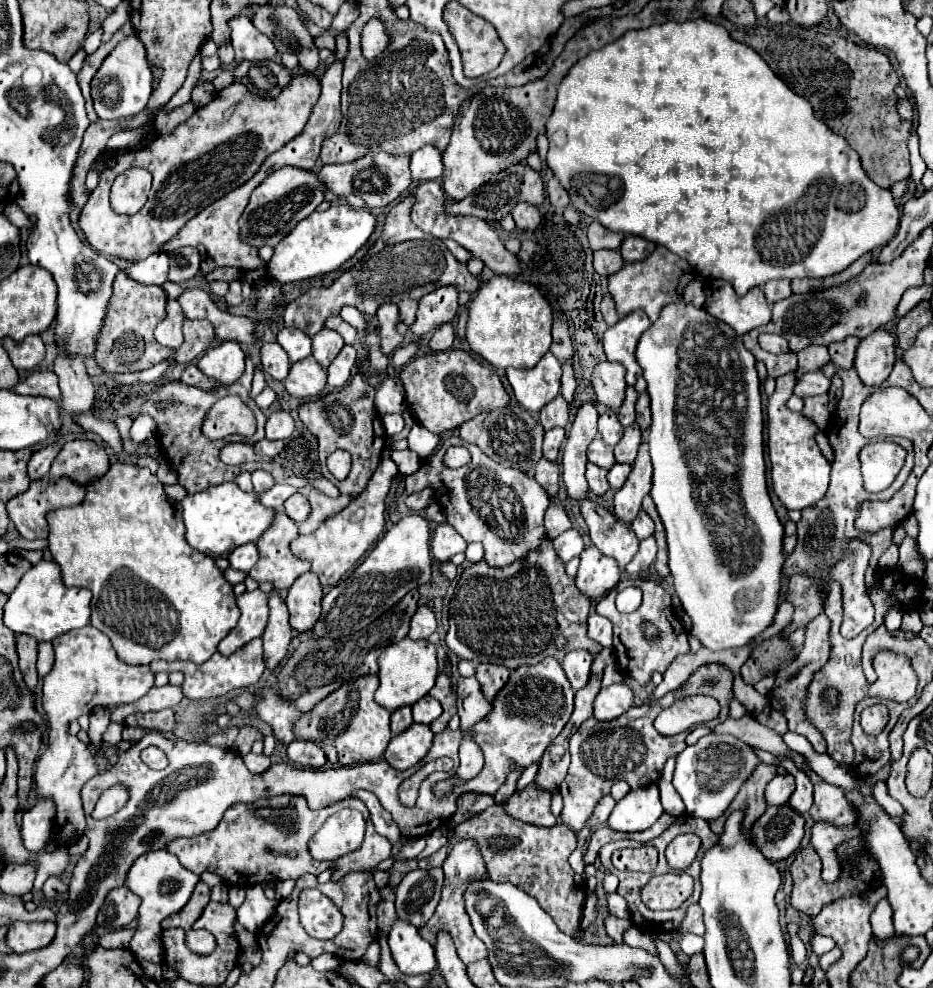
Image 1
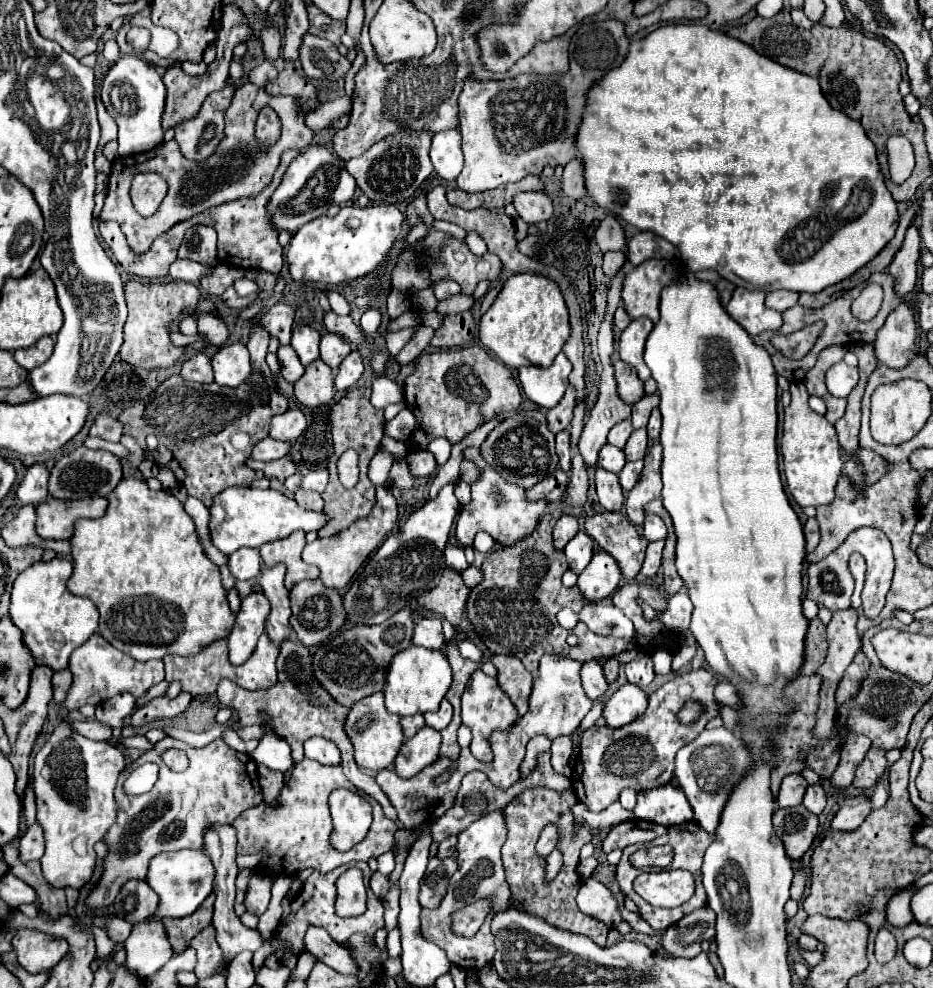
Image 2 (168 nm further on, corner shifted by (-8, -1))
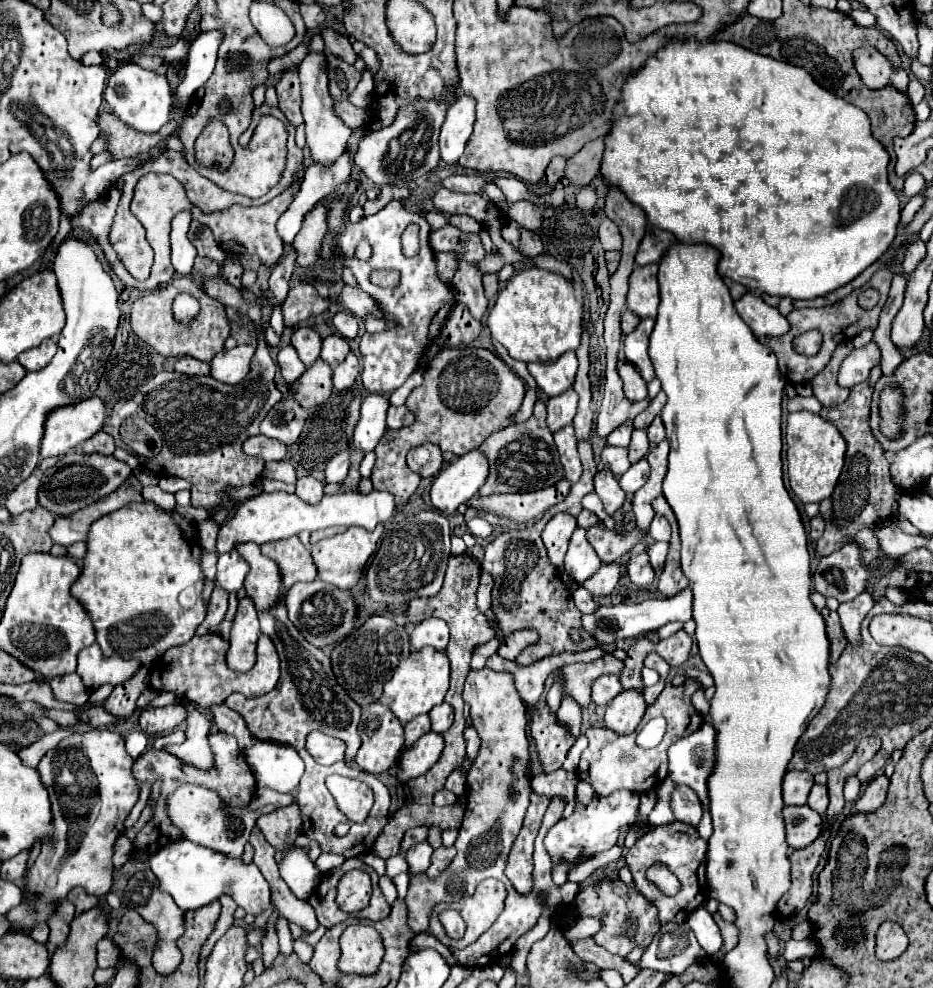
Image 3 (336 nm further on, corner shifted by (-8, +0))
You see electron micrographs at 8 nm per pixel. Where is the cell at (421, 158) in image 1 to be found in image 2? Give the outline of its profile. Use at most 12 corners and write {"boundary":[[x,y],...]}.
{"boundary":[[461,129],[439,131],[431,161],[443,181],[463,169]]}

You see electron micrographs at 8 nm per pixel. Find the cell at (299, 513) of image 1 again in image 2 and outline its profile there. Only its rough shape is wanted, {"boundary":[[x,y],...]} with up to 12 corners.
{"boundary":[[299,489],[295,501],[305,509],[323,509],[323,499],[319,493],[309,489]]}

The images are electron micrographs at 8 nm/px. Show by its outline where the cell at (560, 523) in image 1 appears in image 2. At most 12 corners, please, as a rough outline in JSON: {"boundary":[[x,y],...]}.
{"boundary":[[563,515],[553,527],[553,545],[563,551],[579,531],[577,519]]}

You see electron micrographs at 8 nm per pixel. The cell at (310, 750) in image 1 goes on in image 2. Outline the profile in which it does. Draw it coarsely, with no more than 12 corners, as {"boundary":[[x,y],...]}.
{"boundary":[[323,737],[305,741],[305,757],[339,765],[339,749]]}

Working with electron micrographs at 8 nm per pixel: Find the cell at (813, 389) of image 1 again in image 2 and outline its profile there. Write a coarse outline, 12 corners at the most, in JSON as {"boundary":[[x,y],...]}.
{"boundary":[[845,361],[827,371],[827,389],[847,397],[859,381],[857,367]]}

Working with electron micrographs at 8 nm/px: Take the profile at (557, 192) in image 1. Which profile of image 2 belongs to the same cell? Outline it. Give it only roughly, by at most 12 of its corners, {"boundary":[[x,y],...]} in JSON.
{"boundary":[[583,161],[565,165],[561,189],[571,199],[585,199]]}

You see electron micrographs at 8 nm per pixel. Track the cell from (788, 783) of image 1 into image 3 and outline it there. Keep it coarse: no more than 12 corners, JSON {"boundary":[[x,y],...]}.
{"boundary":[[787,772],[783,778],[783,802],[807,804],[813,774]]}

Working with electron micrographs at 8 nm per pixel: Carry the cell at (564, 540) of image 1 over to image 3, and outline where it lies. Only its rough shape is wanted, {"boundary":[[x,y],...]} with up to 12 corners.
{"boundary":[[577,528],[565,556],[565,570],[583,584],[601,566],[587,542]]}

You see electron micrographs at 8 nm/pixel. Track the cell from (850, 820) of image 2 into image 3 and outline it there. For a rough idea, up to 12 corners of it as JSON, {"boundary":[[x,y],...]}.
{"boundary":[[871,780],[855,800],[853,812],[875,812],[885,802],[889,780]]}

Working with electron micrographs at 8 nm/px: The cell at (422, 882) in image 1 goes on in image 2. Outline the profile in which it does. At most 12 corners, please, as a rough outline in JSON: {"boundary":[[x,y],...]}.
{"boundary":[[455,857],[429,859],[419,901],[423,907],[439,905]]}

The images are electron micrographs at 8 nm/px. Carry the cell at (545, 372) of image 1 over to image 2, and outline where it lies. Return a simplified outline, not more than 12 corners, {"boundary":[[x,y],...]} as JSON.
{"boundary":[[559,353],[551,367],[521,367],[525,395],[551,409],[565,393],[571,361]]}

